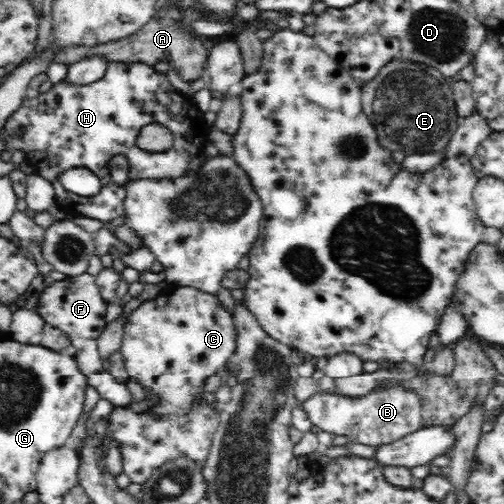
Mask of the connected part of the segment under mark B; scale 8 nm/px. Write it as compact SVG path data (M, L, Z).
M386 388L371 393L368 397L349 398L326 394L320 391L301 403L308 420L321 430L348 438L349 444L360 443L376 446L394 442L415 430L422 424L422 406L412 391Z

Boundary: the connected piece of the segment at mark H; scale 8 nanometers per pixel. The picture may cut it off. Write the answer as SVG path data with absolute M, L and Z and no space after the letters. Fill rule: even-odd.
M109 62L107 64L104 76L88 86L74 86L73 84L60 83L53 84L51 88L42 93L42 104L38 108L28 106L27 98L24 98L21 107L11 113L7 119L6 137L7 146L5 150L22 150L26 160L26 169L29 172L36 172L52 183L55 188L56 205L66 213L79 214L100 220L104 226L108 226L112 220L124 215L124 202L126 202L126 187L117 185L111 180L108 174L107 162L111 156L118 153L124 153L130 163L129 180L151 180L151 181L169 181L176 180L184 176L188 170L188 164L192 160L192 150L199 152L200 148L206 146L208 124L196 124L200 118L196 118L195 106L192 106L188 100L184 100L185 95L174 88L164 74L156 72L146 63L125 63ZM156 122L166 126L173 132L175 144L166 150L166 152L146 152L136 147L136 138L140 134L140 128ZM74 167L86 167L102 181L102 187L98 194L87 197L78 196L63 187L59 181L59 176L65 170Z

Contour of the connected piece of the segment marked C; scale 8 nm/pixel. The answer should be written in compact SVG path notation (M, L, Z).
M166 285L158 296L142 302L126 315L120 352L129 377L144 386L152 406L146 414L152 417L181 418L190 415L195 407L204 404L204 384L210 376L224 370L237 350L237 331L233 314L220 302L216 293L188 285Z

